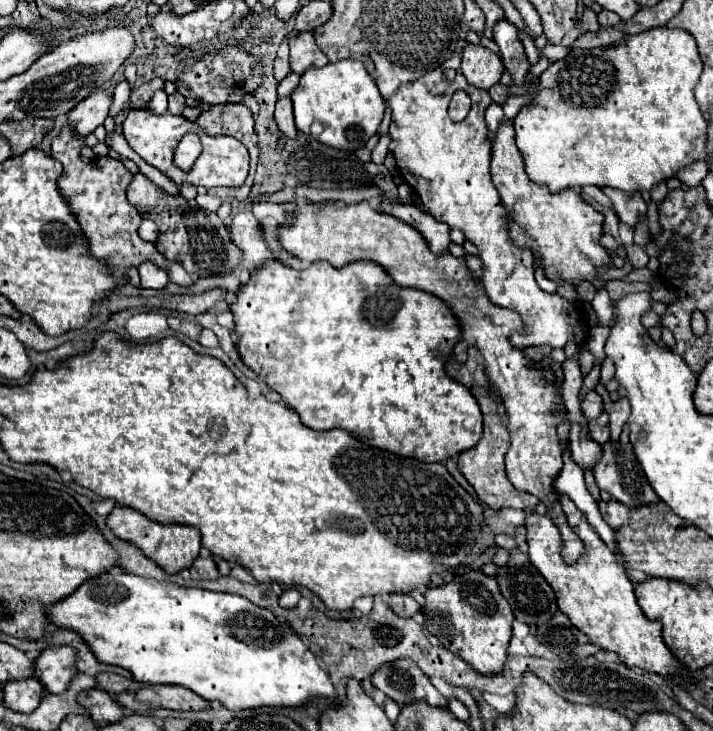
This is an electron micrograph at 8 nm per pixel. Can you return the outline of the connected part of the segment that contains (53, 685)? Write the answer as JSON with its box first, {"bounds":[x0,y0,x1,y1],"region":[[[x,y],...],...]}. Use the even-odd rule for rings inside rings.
{"bounds":[34,647,76,693],"region":[[[46,647],[34,659],[34,677],[48,693],[62,693],[76,675],[76,651],[72,647]]]}

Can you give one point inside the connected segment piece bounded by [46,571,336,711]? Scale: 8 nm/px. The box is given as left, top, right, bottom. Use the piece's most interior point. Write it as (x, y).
(221, 646)

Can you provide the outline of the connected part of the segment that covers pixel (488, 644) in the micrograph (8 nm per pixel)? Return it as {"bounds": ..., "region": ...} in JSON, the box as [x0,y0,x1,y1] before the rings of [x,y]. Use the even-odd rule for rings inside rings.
{"bounds":[424,569,514,675],"region":[[[464,569],[462,573],[456,573],[450,583],[428,587],[424,591],[424,599],[424,627],[440,641],[442,647],[460,655],[478,673],[496,675],[498,671],[502,671],[508,657],[506,649],[512,637],[514,613],[510,611],[506,599],[502,599],[494,577],[484,575],[480,569]]]}

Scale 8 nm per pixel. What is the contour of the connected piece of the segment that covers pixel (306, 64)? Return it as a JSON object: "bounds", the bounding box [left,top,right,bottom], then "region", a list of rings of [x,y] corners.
{"bounds":[290,33,328,75],"region":[[[296,33],[290,39],[290,65],[292,71],[302,75],[310,67],[322,67],[328,63],[328,57],[316,45],[312,33]]]}

